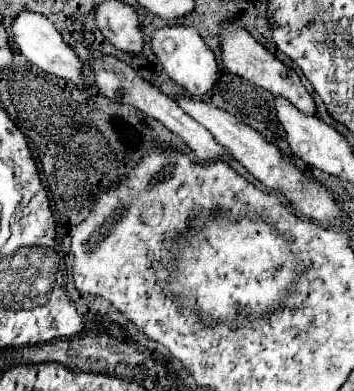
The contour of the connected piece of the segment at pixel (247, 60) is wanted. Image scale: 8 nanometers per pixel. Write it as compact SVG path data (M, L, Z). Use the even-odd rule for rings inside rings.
M232 23L224 25L222 35L220 35L220 43L222 43L222 59L226 63L226 69L230 73L236 73L240 77L244 77L250 83L260 85L262 89L270 91L274 97L284 97L288 99L294 107L298 107L298 111L308 113L308 115L316 115L316 103L312 99L312 95L304 89L304 85L300 83L300 77L296 75L294 69L290 69L288 65L284 65L282 61L278 61L270 51L266 51L250 33L246 33L242 27L234 27Z

